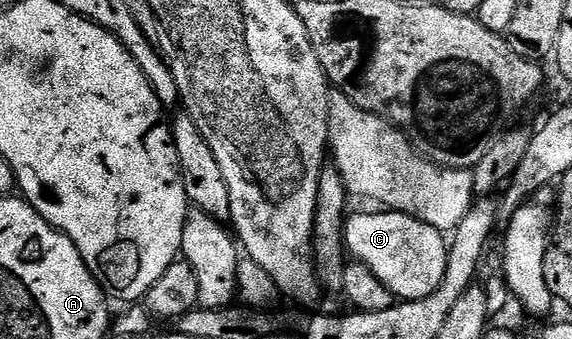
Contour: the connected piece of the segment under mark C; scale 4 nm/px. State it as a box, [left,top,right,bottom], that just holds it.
[345,212,448,300]

